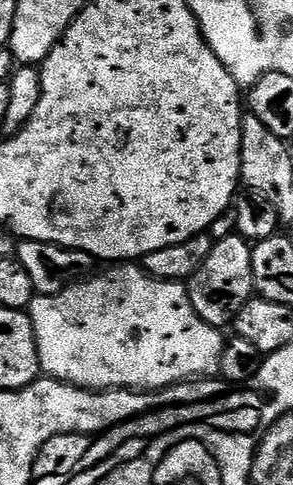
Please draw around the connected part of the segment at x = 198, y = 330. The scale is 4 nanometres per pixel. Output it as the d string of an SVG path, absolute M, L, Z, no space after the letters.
M115 265L112 271L107 271L104 275L100 273L92 274L90 277L71 284L64 291L59 291L55 295L36 295L31 302L29 314L33 321L33 333L37 341L37 353L39 354L40 372L48 379L59 379L62 383L67 383L71 387L81 387L84 391L105 391L108 389L130 389L133 391L162 391L164 387L172 387L175 383L185 383L193 379L201 379L218 372L221 353L225 335L218 327L210 327L205 321L201 321L199 314L193 309L189 301L189 293L182 283L170 283L154 279L148 272L139 265Z

